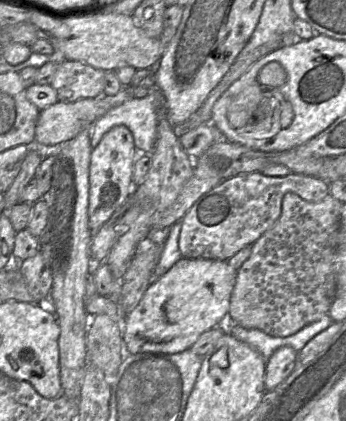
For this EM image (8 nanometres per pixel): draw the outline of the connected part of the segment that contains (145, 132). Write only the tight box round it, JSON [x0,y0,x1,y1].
[92,88,162,153]

